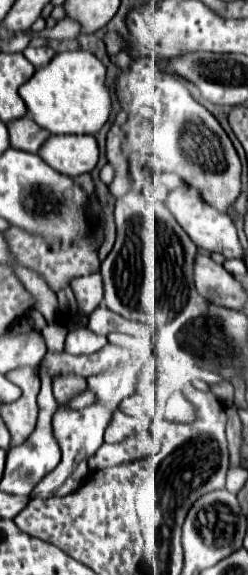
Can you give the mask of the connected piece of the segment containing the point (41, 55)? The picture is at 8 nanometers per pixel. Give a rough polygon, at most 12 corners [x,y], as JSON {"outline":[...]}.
{"outline":[[27,47],[23,55],[35,65],[45,67],[55,57],[51,47]]}

